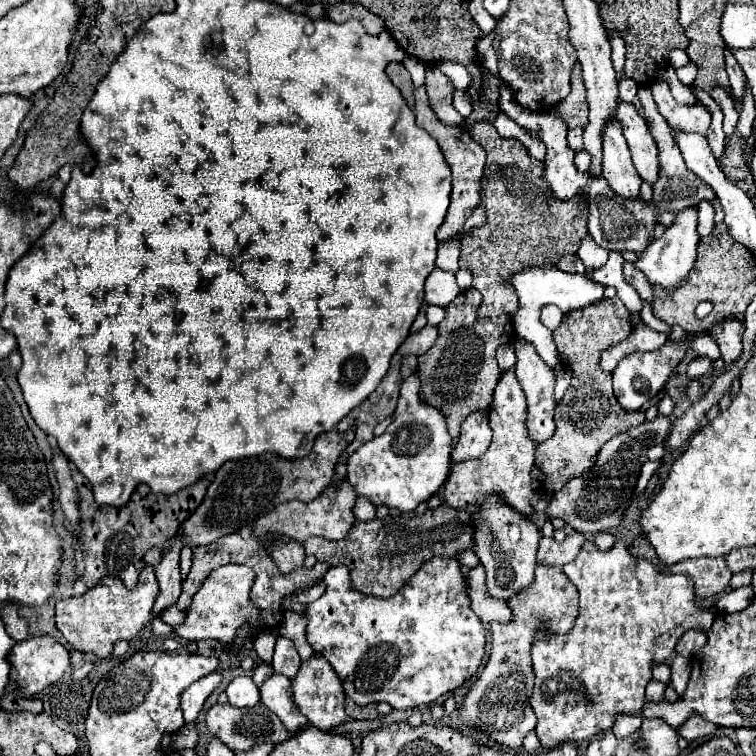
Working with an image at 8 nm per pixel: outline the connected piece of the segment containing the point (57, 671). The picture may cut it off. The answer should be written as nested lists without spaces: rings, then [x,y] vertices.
[[[49,635],[29,637],[21,643],[17,643],[9,655],[9,661],[15,669],[15,681],[19,683],[19,693],[31,697],[31,695],[37,695],[39,691],[43,691],[45,687],[57,683],[69,669],[69,665],[71,665],[69,659],[71,659],[71,653],[55,637],[49,637]]]

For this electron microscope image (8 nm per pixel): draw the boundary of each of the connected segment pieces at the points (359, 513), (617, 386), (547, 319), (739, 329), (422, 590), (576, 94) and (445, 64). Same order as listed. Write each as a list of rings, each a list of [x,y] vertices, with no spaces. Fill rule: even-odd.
[[[359,499],[359,501],[355,503],[353,513],[355,513],[355,519],[359,519],[359,521],[375,519],[375,507],[373,507],[371,501],[367,501],[367,499]]]
[[[673,327],[673,333],[671,333],[673,343],[665,343],[661,349],[651,353],[631,353],[629,357],[623,357],[619,361],[617,369],[613,371],[613,391],[615,391],[617,403],[623,405],[623,409],[627,411],[641,409],[649,399],[653,399],[665,387],[673,369],[685,355],[685,343],[681,343],[685,335],[687,333],[681,327]]]
[[[545,305],[545,309],[541,309],[541,323],[551,331],[557,329],[561,323],[561,309],[555,305]]]
[[[727,319],[713,331],[702,331],[711,335],[717,345],[721,347],[721,359],[725,363],[733,363],[741,355],[741,337],[743,337],[743,325],[737,319]]]
[[[433,557],[431,561],[427,561],[419,573],[415,573],[409,581],[405,581],[405,585],[393,595],[393,597],[373,597],[373,595],[363,595],[359,591],[355,591],[351,587],[351,579],[349,579],[349,569],[345,569],[345,565],[339,567],[331,567],[327,571],[327,575],[323,577],[323,583],[327,585],[327,591],[323,593],[323,597],[319,597],[317,601],[313,601],[307,607],[307,615],[309,615],[309,625],[307,625],[307,641],[313,647],[315,655],[325,657],[331,667],[337,671],[339,679],[345,685],[345,695],[355,701],[357,705],[369,705],[369,703],[379,703],[385,701],[389,703],[393,709],[411,709],[411,707],[419,707],[419,705],[427,705],[437,701],[443,693],[447,691],[455,691],[457,687],[461,687],[461,683],[465,679],[469,679],[471,675],[475,675],[475,671],[481,665],[483,659],[483,651],[485,651],[485,625],[479,621],[479,617],[473,613],[471,605],[469,605],[469,589],[465,589],[465,575],[461,573],[461,565],[455,559],[447,559],[447,557]]]
[[[575,63],[573,73],[571,73],[571,93],[557,107],[553,107],[553,113],[565,119],[567,129],[575,129],[575,127],[583,129],[587,125],[589,107],[585,99],[585,85],[583,85],[579,63]]]
[[[444,60],[437,63],[437,67],[451,81],[451,85],[455,89],[465,89],[469,85],[469,71],[465,71],[465,67],[461,66],[461,64]]]

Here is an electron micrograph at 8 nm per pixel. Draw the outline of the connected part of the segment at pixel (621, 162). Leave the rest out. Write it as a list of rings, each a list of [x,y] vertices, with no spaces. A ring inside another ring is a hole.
[[[615,117],[605,123],[603,129],[603,173],[601,173],[611,189],[625,197],[639,197],[641,177],[637,177],[637,169],[631,161],[631,153],[627,149],[627,141],[621,133],[621,125]]]

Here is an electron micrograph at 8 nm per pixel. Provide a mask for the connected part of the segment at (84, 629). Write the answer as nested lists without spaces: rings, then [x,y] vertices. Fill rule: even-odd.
[[[145,565],[133,591],[127,589],[121,579],[105,577],[83,595],[57,601],[57,629],[71,643],[73,649],[93,653],[97,657],[109,657],[117,641],[133,639],[145,627],[145,623],[151,621],[151,607],[155,603],[157,593],[159,585],[151,565]]]

